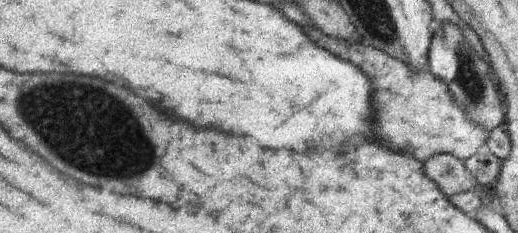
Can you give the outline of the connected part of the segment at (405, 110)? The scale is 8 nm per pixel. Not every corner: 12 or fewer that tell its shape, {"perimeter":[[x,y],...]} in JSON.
{"perimeter":[[306,32],[374,78],[376,132],[414,160],[486,150],[428,70],[378,48]]}

